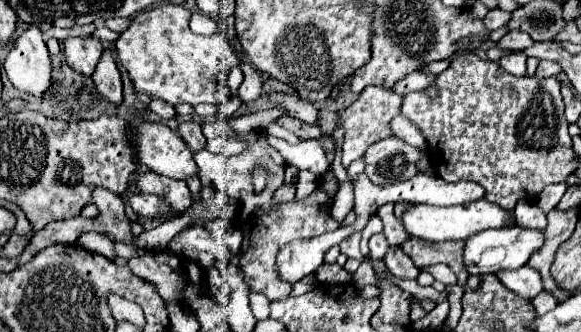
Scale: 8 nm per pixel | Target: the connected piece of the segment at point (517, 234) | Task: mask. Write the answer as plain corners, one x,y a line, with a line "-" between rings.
503,227
503,229
489,229
479,231
477,235
465,239
463,261
469,275
487,275
497,273
499,269
519,269
527,263
527,259
543,247
543,233
523,229
523,227

